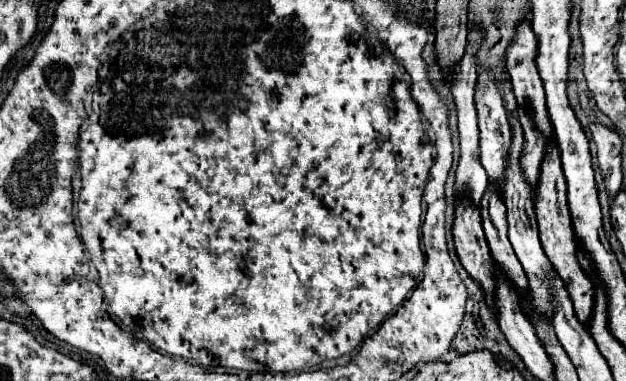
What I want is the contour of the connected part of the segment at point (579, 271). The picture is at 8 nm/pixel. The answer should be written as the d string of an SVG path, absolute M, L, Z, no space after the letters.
M549 138L547 148L545 148L539 180L535 186L533 206L535 206L541 246L547 254L547 258L551 260L551 264L555 266L557 274L563 278L563 282L571 294L571 300L575 302L575 314L579 314L579 320L583 324L587 324L591 318L593 302L595 302L595 284L591 278L587 278L587 274L583 272L583 268L579 266L579 260L577 260L577 238L575 238L575 230L571 230L571 214L569 214L569 206L567 206L567 182L563 178L563 168L559 162L559 146L557 146L555 138Z

